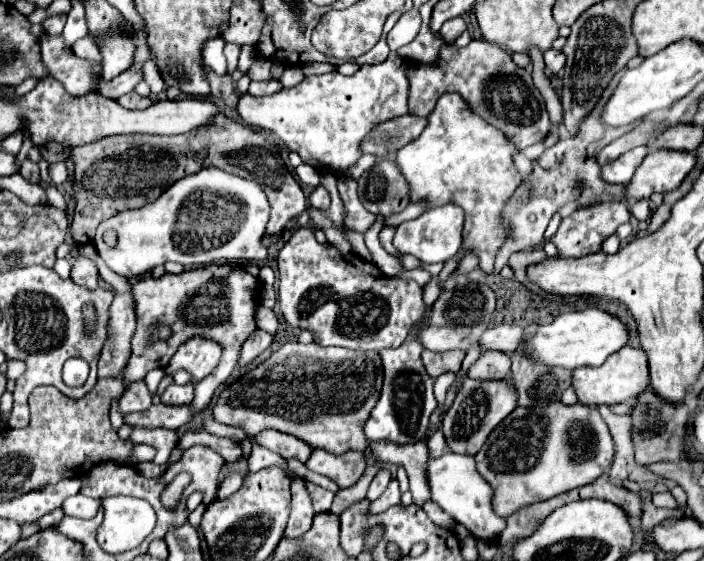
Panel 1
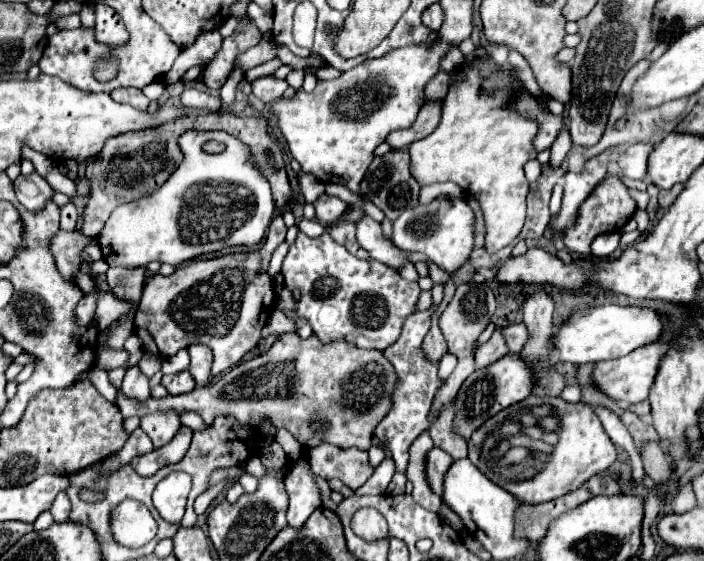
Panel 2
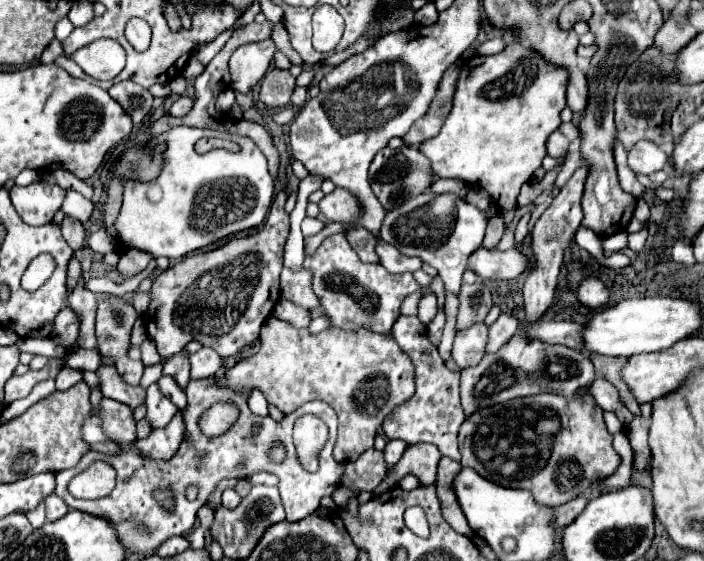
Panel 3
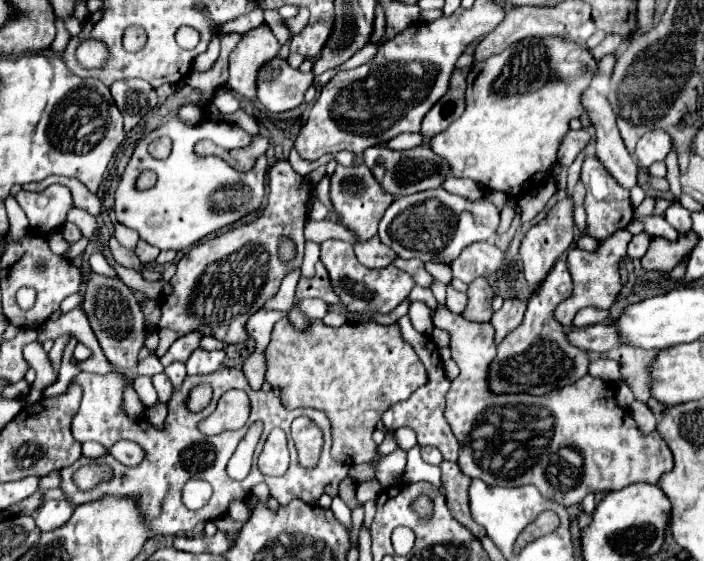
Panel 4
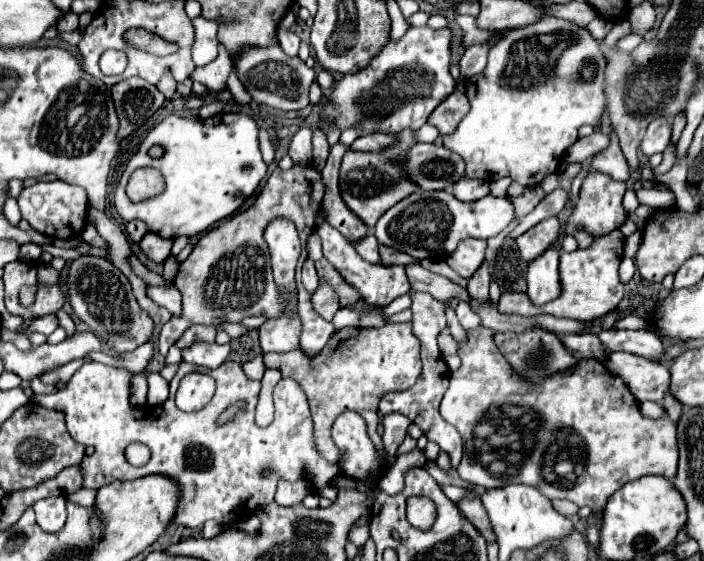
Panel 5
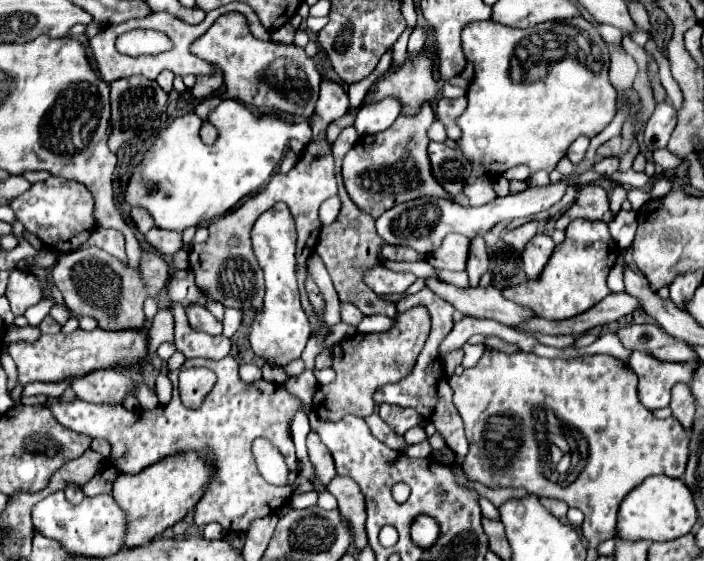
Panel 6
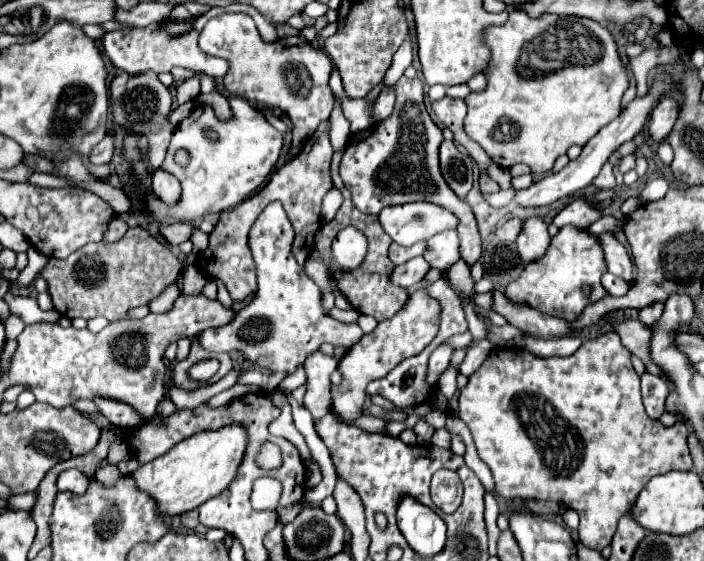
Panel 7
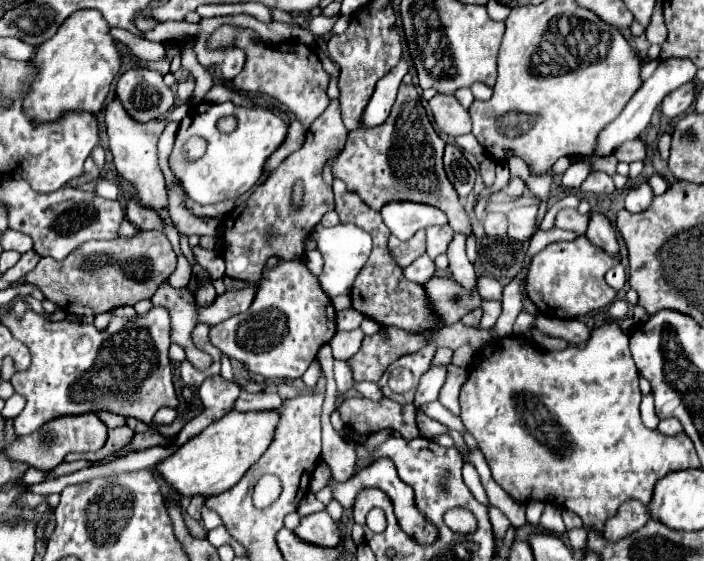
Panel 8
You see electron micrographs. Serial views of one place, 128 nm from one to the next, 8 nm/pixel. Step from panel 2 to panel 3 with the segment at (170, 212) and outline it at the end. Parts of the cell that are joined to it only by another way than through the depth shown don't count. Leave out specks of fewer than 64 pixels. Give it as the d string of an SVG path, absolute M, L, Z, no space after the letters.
M178 126L168 130L164 136L158 136L156 140L168 142L166 150L166 164L162 168L162 174L152 180L152 184L136 184L128 182L124 190L124 202L120 208L120 214L114 222L114 228L118 232L118 246L120 248L134 248L140 252L148 252L154 258L166 256L166 258L182 258L190 252L202 250L222 238L228 238L232 234L238 234L242 230L256 228L264 222L268 216L268 210L274 200L274 180L268 172L266 158L256 148L256 144L244 136L238 134L226 134L226 140L238 142L240 152L208 152L208 154L196 154L194 144L202 136L224 136L224 132L216 130L202 130L202 128L188 128Z

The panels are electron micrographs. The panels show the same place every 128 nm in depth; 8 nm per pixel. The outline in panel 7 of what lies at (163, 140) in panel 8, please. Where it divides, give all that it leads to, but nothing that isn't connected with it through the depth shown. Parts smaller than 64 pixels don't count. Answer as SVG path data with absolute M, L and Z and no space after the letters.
M156 170L152 174L152 190L154 190L154 194L158 198L162 198L168 204L176 204L178 198L180 198L180 184L178 184L178 180L172 174L164 172L164 170Z

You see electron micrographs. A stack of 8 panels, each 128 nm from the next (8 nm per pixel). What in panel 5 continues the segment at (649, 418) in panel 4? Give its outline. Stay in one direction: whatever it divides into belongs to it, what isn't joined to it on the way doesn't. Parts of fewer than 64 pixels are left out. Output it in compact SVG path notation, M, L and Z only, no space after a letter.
M640 402L640 412L642 412L642 416L648 416L652 420L662 418L666 414L658 402Z

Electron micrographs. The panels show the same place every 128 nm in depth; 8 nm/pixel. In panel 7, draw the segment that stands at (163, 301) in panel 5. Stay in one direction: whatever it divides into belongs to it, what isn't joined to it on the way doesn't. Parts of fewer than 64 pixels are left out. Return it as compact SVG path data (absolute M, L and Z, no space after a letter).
M280 202L268 204L264 208L264 212L258 216L258 220L254 222L254 226L250 228L250 236L248 236L248 246L254 256L254 264L256 264L256 272L258 272L258 292L254 294L250 304L246 308L242 308L230 324L212 328L212 330L204 330L198 334L198 344L204 350L208 350L208 352L240 350L250 362L254 362L258 366L264 366L272 372L292 374L298 364L304 364L306 356L310 356L314 350L320 348L322 342L330 342L332 346L350 348L352 344L356 344L356 340L360 340L360 336L364 336L364 332L360 330L358 324L354 324L354 322L344 324L344 322L338 322L324 314L322 304L320 304L322 292L304 274L304 270L296 264L296 260L292 256L292 240L294 240L294 228L292 228L282 204Z

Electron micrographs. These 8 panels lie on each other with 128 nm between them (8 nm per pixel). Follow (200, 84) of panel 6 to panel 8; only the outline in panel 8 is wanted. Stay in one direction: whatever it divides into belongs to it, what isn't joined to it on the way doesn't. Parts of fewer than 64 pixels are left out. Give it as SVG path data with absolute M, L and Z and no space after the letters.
M188 78L188 80L184 80L184 82L178 82L176 96L178 96L182 102L186 102L186 100L192 96L192 92L194 92L194 80L192 80L192 78Z

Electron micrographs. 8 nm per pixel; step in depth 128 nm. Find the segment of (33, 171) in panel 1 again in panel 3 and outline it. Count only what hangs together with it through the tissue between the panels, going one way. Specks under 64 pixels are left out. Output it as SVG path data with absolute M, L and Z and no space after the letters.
M36 180L28 186L12 186L10 198L16 208L16 212L24 218L24 222L32 226L48 224L54 216L54 212L62 206L64 190L58 184Z

